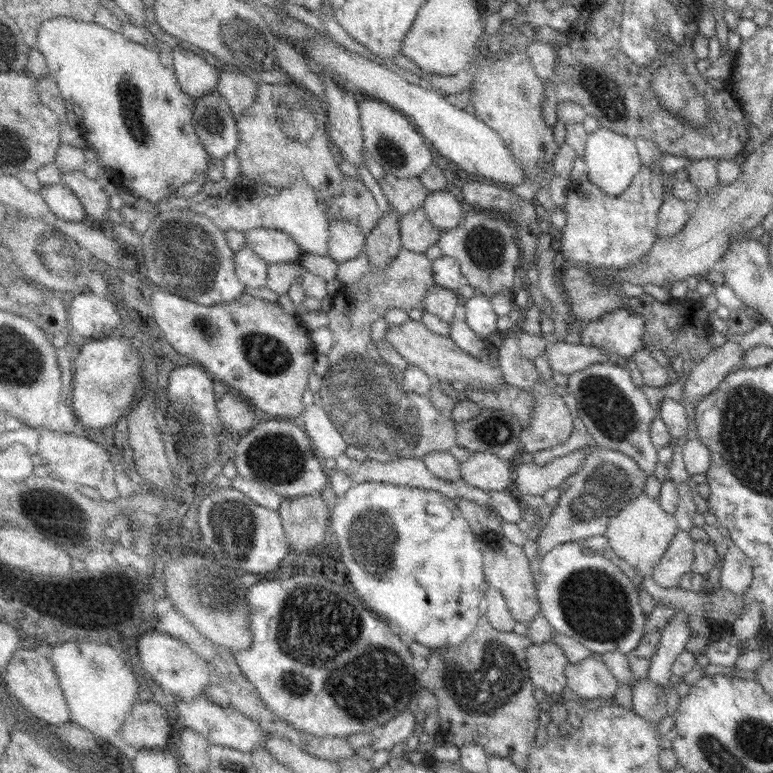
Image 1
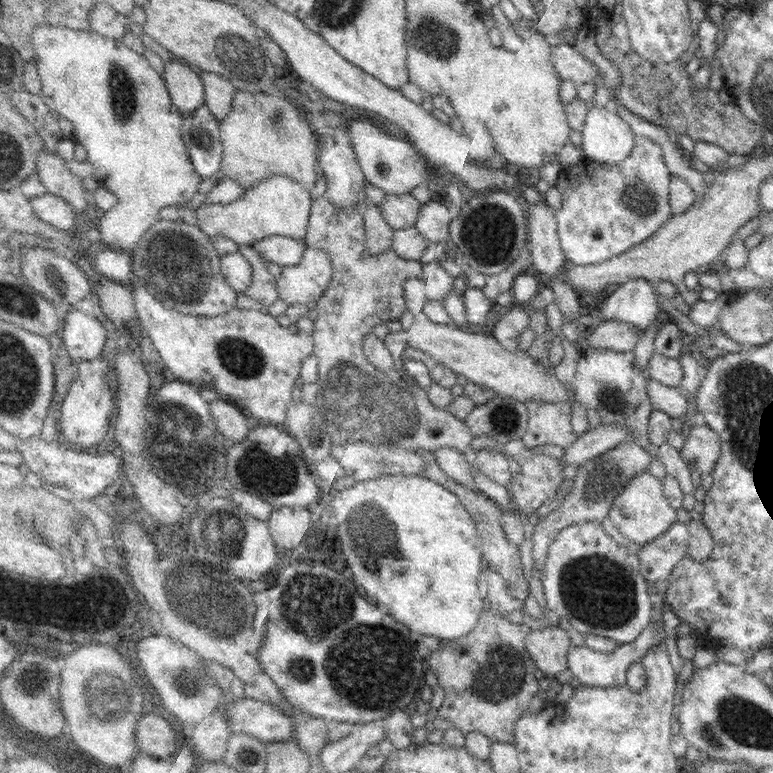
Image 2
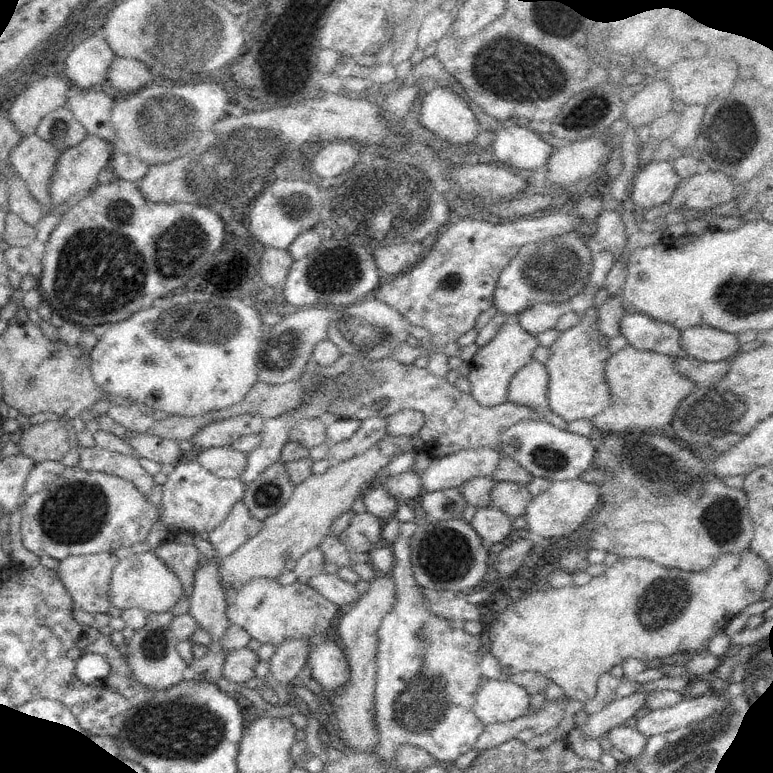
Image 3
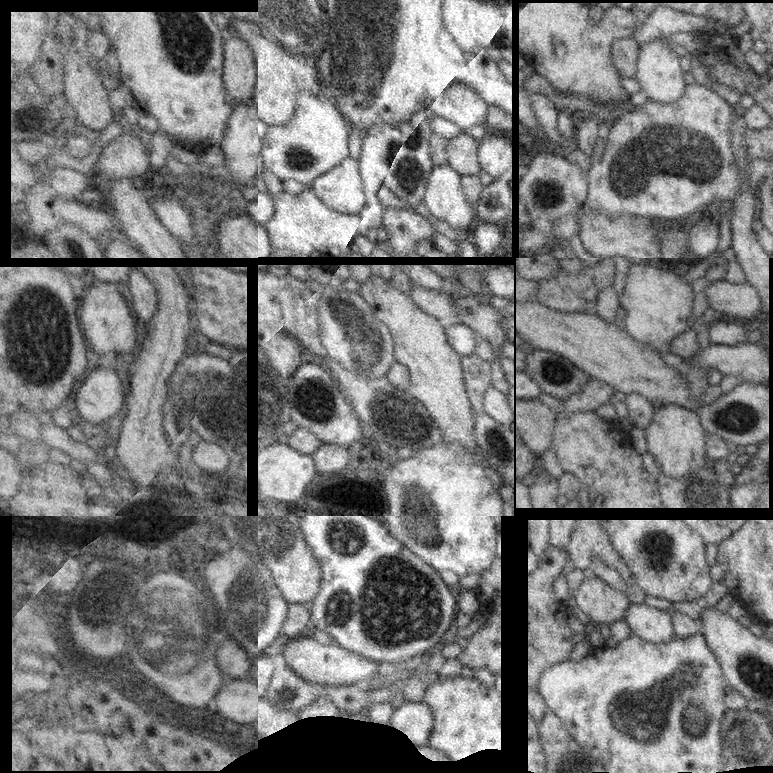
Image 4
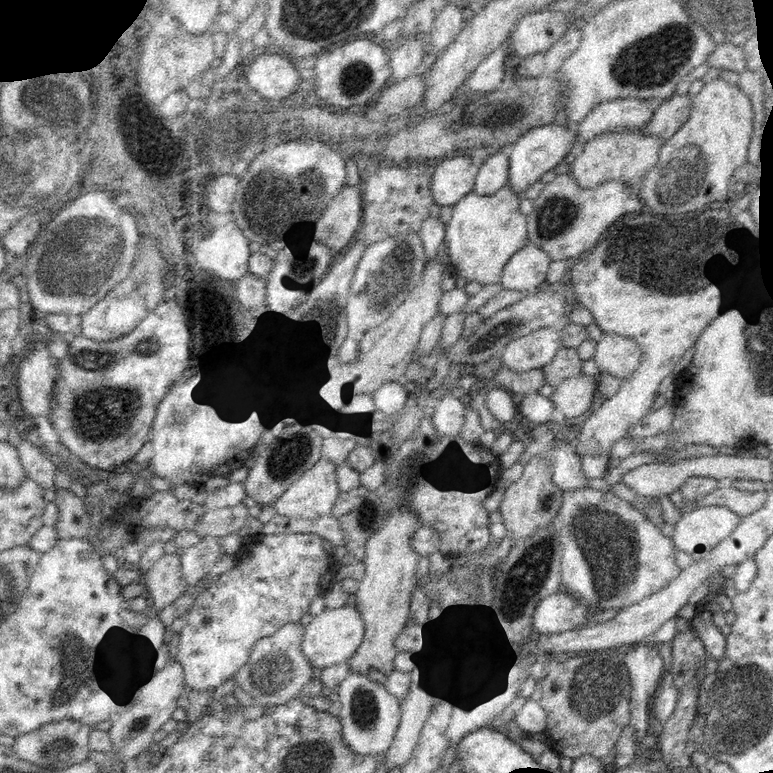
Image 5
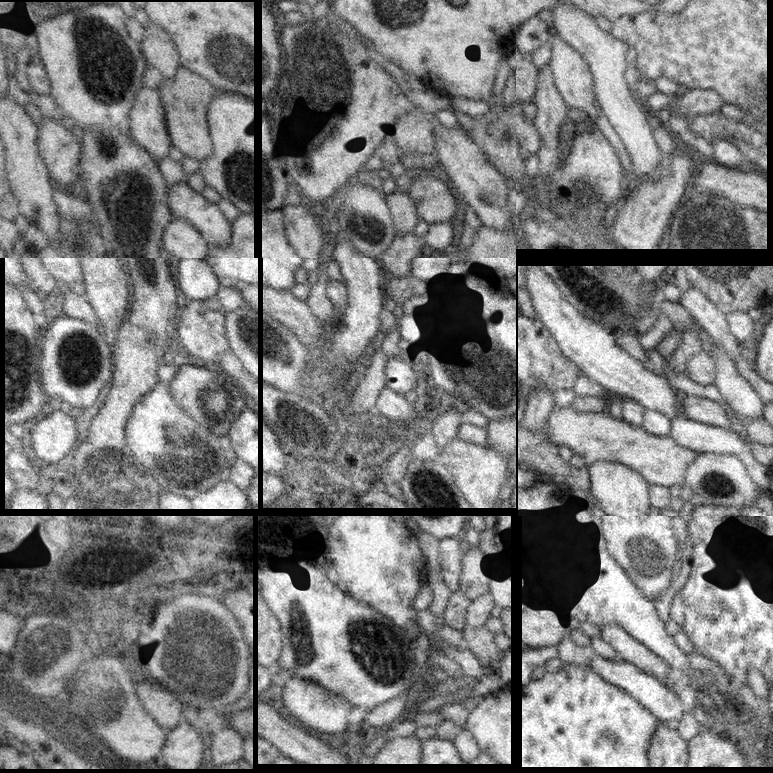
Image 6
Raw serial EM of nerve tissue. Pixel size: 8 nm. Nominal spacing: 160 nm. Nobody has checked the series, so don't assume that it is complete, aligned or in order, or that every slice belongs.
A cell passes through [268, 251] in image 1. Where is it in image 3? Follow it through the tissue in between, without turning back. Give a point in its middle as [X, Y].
[528, 389]

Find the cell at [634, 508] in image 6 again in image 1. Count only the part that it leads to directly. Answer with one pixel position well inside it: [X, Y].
[641, 535]

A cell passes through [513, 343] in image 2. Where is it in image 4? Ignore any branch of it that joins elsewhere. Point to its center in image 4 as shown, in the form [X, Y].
[536, 261]

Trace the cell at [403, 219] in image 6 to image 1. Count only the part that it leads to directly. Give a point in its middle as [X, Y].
[406, 196]

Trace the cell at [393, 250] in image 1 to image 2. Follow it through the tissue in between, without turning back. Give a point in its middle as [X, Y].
[380, 236]

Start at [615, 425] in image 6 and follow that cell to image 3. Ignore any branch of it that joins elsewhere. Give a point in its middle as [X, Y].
[284, 537]

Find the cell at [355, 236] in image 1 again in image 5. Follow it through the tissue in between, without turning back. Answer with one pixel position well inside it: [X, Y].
[484, 235]

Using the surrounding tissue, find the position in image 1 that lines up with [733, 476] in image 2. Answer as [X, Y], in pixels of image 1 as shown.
[728, 486]

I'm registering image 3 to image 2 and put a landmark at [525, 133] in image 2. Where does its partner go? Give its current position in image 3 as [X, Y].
[520, 629]

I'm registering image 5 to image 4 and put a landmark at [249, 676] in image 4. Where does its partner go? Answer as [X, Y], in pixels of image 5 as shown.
[4, 259]

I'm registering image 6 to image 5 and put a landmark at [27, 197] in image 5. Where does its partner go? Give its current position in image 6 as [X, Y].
[127, 699]

